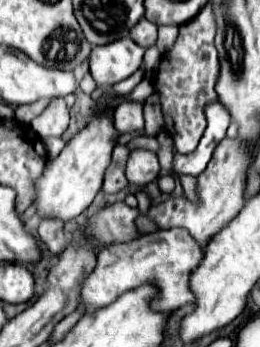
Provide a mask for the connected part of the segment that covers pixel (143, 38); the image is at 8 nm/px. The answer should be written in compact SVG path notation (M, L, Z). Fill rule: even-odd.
M140 19L138 21L138 25L134 27L134 31L132 31L132 39L140 45L140 47L150 47L150 45L154 45L156 43L156 35L158 35L158 25L154 25L154 23L150 23L148 19Z

